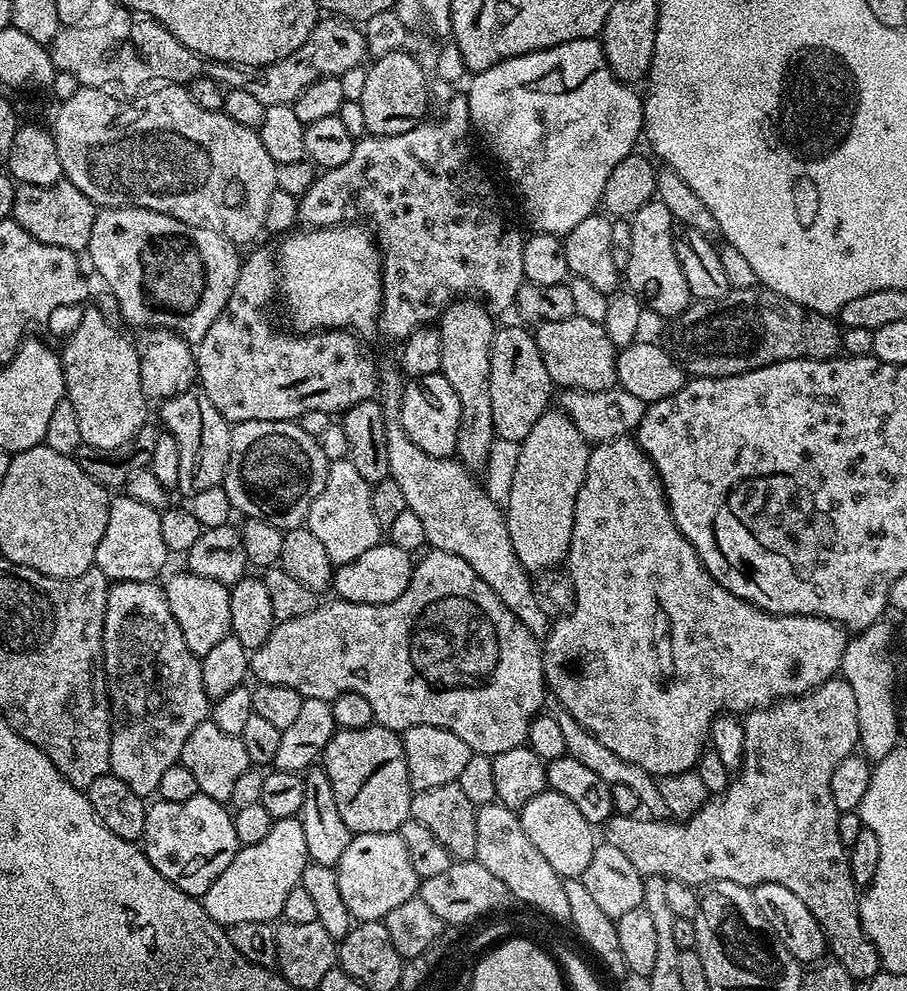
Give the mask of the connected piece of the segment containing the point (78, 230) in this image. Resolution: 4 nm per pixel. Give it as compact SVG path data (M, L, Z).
M59 182L46 186L34 184L15 185L13 210L11 219L26 230L38 242L46 242L46 246L62 246L62 250L83 253L90 242L90 230L94 230L94 218L98 208L92 203L78 186L67 182Z

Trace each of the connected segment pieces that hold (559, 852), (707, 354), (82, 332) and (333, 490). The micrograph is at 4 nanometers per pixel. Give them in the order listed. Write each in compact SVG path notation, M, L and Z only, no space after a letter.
M545 790L530 798L530 802L526 802L526 806L518 812L522 830L526 830L526 838L534 842L534 847L542 853L546 862L550 862L550 866L554 866L556 873L565 878L583 877L598 843L597 833L596 836L592 833L584 812L581 805L575 804L562 793L551 790Z
M760 286L732 288L717 300L696 300L689 303L686 311L675 317L673 324L676 325L672 328L671 347L685 373L696 378L737 376L783 360L831 360L842 352L842 328L831 315L810 310Z
M89 306L84 313L80 316L80 325L72 332L72 337L68 340L68 345L65 346L64 352L62 351L62 363L64 365L64 391L66 398L74 406L74 411L78 418L78 427L81 430L81 438L83 443L89 449L100 449L103 452L114 453L117 450L123 449L125 446L131 444L132 440L138 434L139 430L146 421L148 416L148 404L150 404L149 397L144 395L144 387L142 386L142 378L140 377L140 353L135 343L131 344L118 329L115 328L113 321L107 316L103 316L100 309L95 306Z
M345 458L329 463L328 473L320 492L312 500L308 508L306 526L322 542L326 554L330 554L333 565L349 564L358 558L358 554L366 554L374 545L381 543L382 529L374 518L374 506L370 506L372 485L354 470L352 461Z

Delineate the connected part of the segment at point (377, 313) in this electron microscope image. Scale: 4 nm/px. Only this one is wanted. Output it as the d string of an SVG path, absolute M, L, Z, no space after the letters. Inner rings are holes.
M353 222L312 226L309 232L292 230L280 244L280 268L284 271L284 304L288 307L291 327L300 334L311 334L321 330L351 330L365 334L379 321L384 306L384 278L382 275L382 253L377 241L364 228Z

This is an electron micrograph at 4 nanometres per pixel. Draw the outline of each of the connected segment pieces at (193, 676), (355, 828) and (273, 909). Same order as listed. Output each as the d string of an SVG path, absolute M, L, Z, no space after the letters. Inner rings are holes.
M115 581L108 589L108 594L107 594L107 604L106 604L106 610L104 611L104 622L103 622L103 662L104 662L104 672L105 672L105 677L106 677L106 687L108 690L108 696L109 696L109 713L112 717L112 722L111 722L111 740L110 740L110 768L109 768L109 773L113 776L116 776L120 780L124 781L128 787L132 789L133 792L136 793L136 795L143 797L143 798L148 798L151 794L151 796L157 791L158 786L160 784L160 779L165 773L167 768L170 768L170 766L177 764L180 762L180 756L181 752L184 748L184 743L186 740L190 737L190 733L192 733L196 726L198 724L202 723L205 721L210 714L211 711L211 705L212 705L212 700L211 697L209 697L206 694L205 690L205 683L202 681L202 670L201 670L201 664L200 664L201 659L193 654L193 652L190 650L188 645L186 644L185 638L182 636L182 630L179 629L178 627L178 622L174 621L174 616L170 612L169 604L165 600L165 594L164 594L164 589L163 587L159 584L156 583L155 581Z
M340 728L322 753L322 767L330 778L334 802L342 822L353 834L399 832L412 815L411 780L408 777L403 739L390 728Z
M296 816L272 821L272 829L260 842L246 845L202 895L206 914L214 922L231 926L240 922L276 922L284 915L290 890L301 887L303 872L310 864L306 830Z

